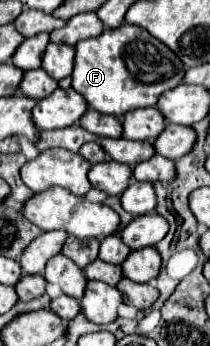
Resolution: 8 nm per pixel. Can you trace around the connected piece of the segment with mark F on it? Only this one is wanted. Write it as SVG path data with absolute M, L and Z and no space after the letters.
M124 22L118 28L104 28L100 36L80 40L74 48L72 88L102 114L122 116L128 110L156 106L162 92L182 84L184 66L178 56L140 26Z

